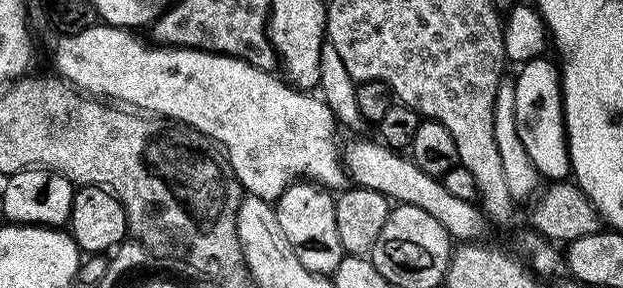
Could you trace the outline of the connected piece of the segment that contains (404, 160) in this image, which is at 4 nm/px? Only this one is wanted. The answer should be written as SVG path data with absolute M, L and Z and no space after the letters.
M366 137L355 138L358 139L355 143L350 143L347 147L345 144L344 147L345 154L348 156L348 167L352 172L353 182L357 186L378 191L395 204L407 203L416 209L424 209L424 213L432 213L432 217L436 217L436 221L444 225L451 240L474 241L481 236L478 234L488 226L488 220L474 203L460 201L460 197L448 193L448 189L444 189L441 178L429 175L420 169L413 159L405 154L391 151L381 142L369 143L362 138Z

